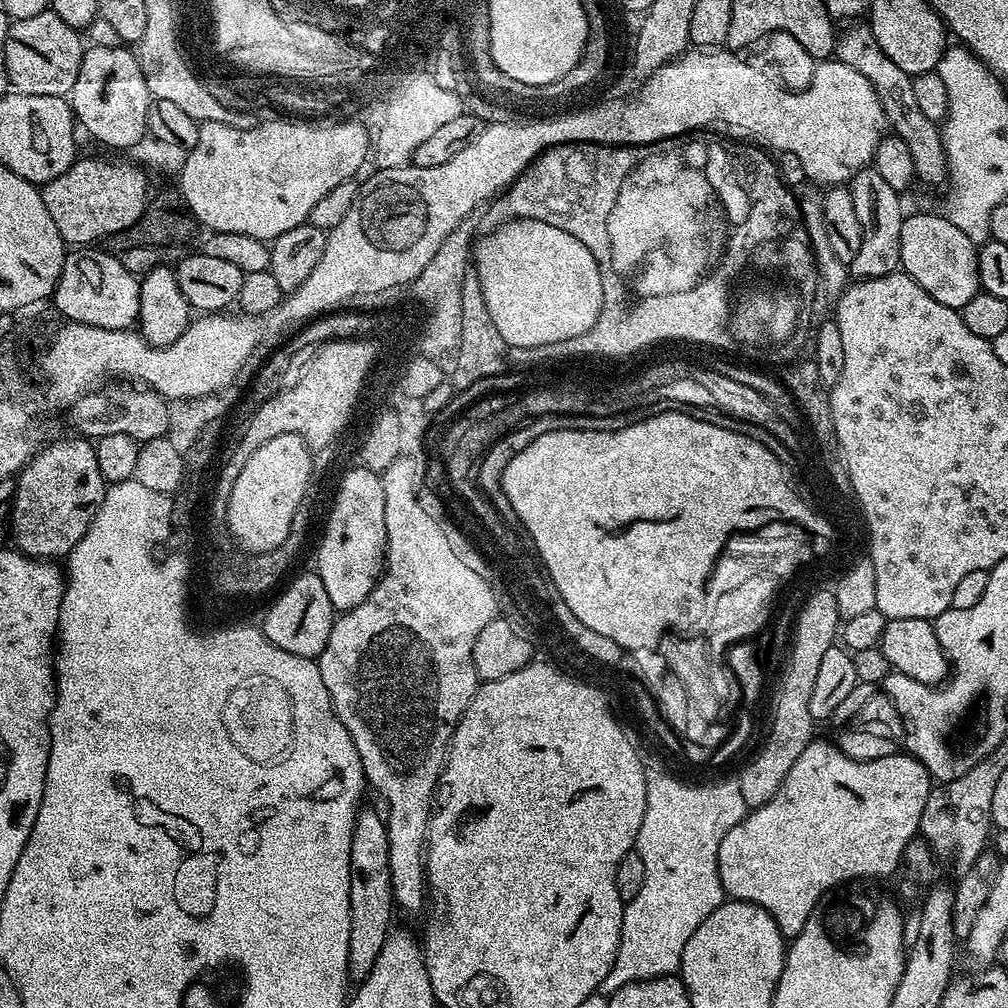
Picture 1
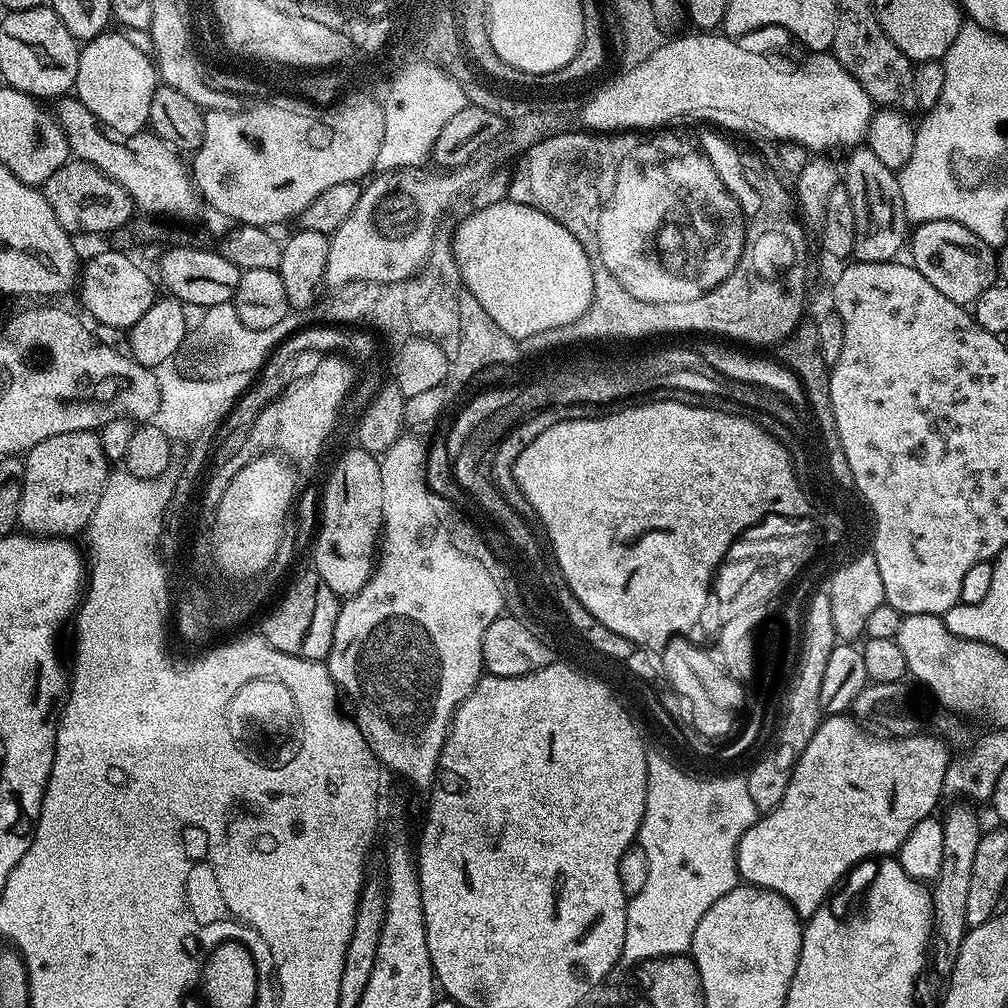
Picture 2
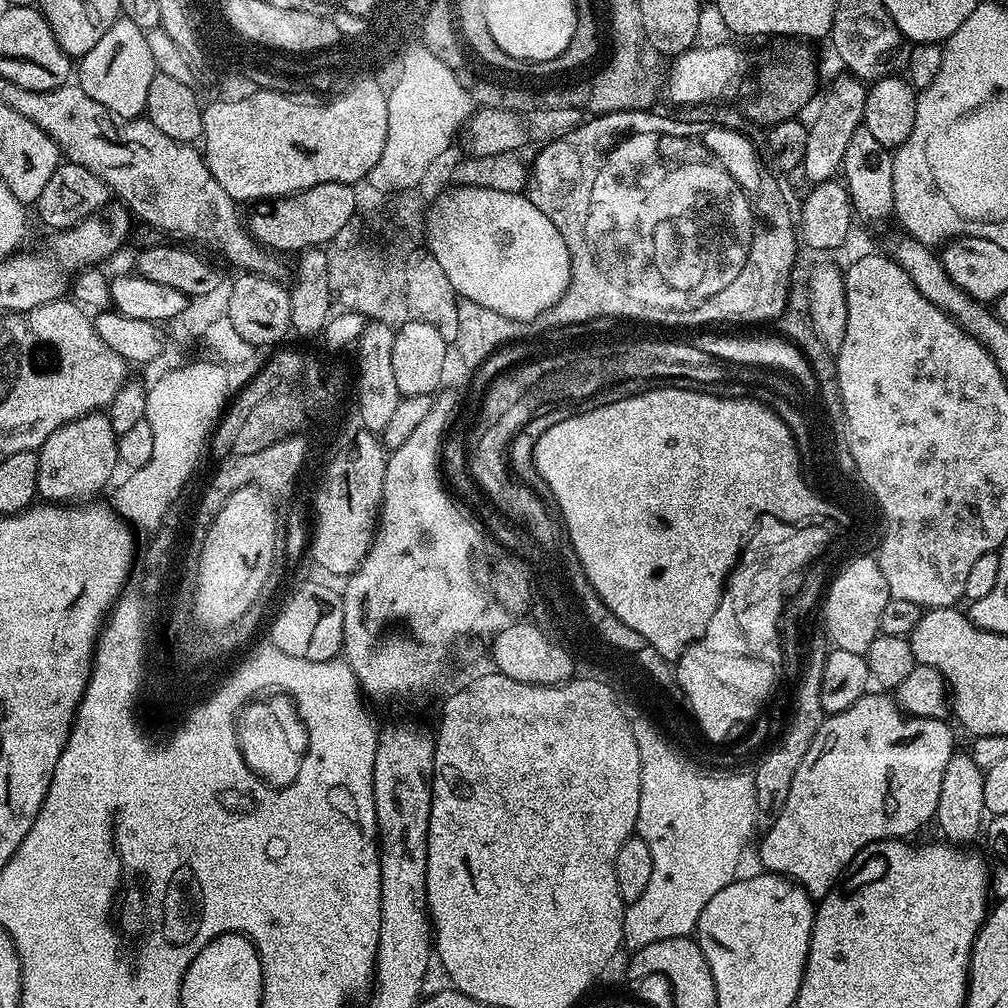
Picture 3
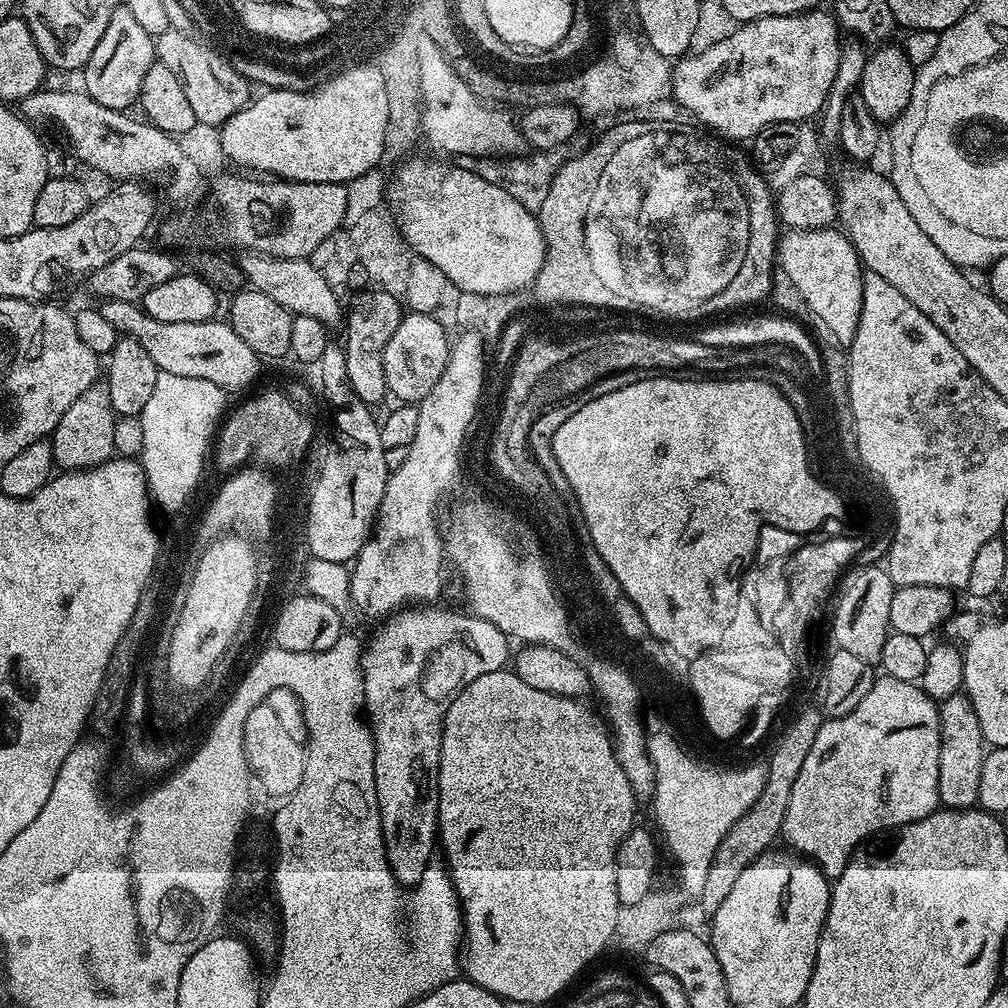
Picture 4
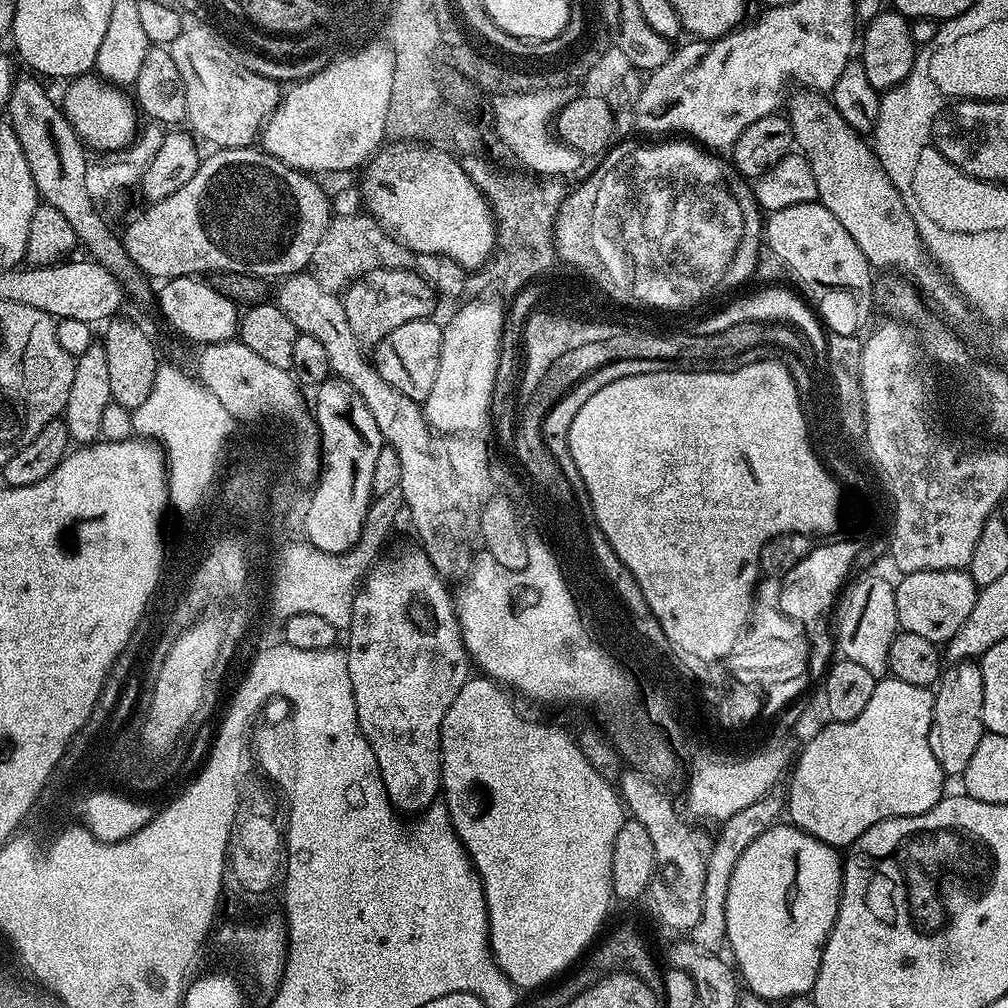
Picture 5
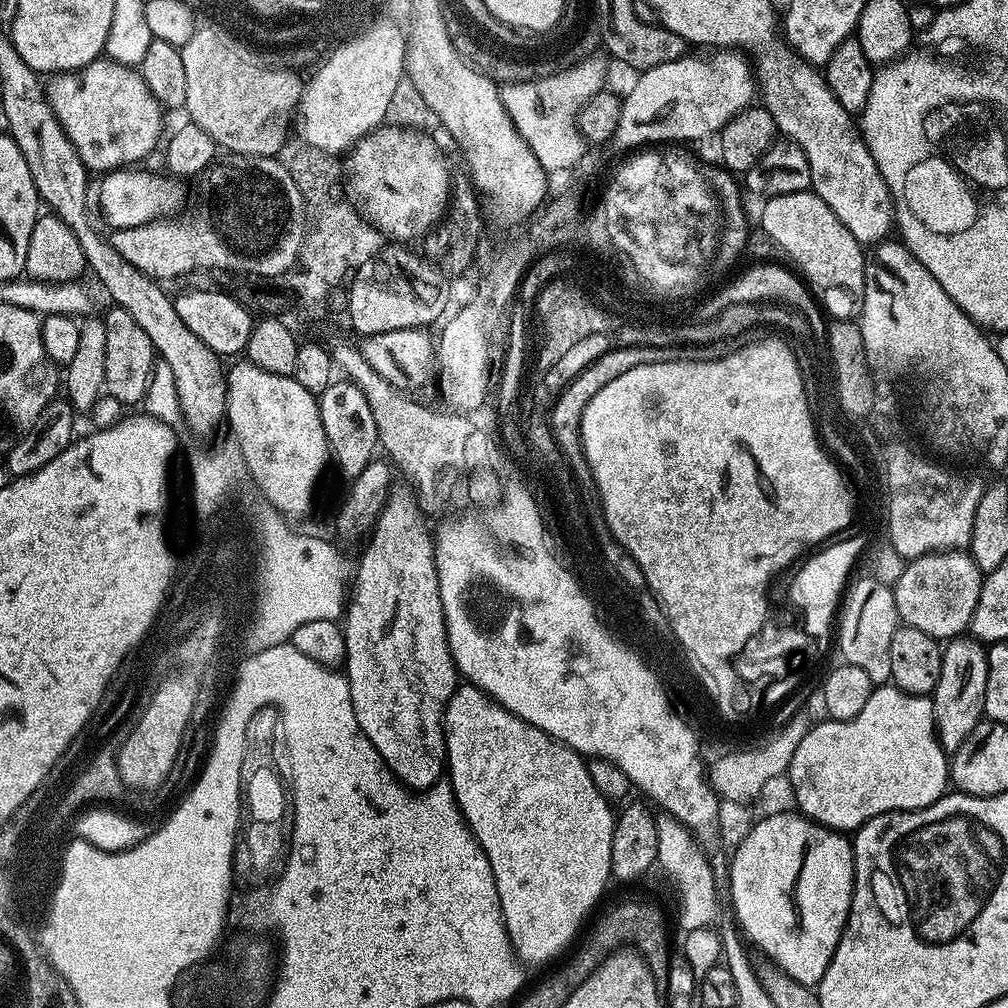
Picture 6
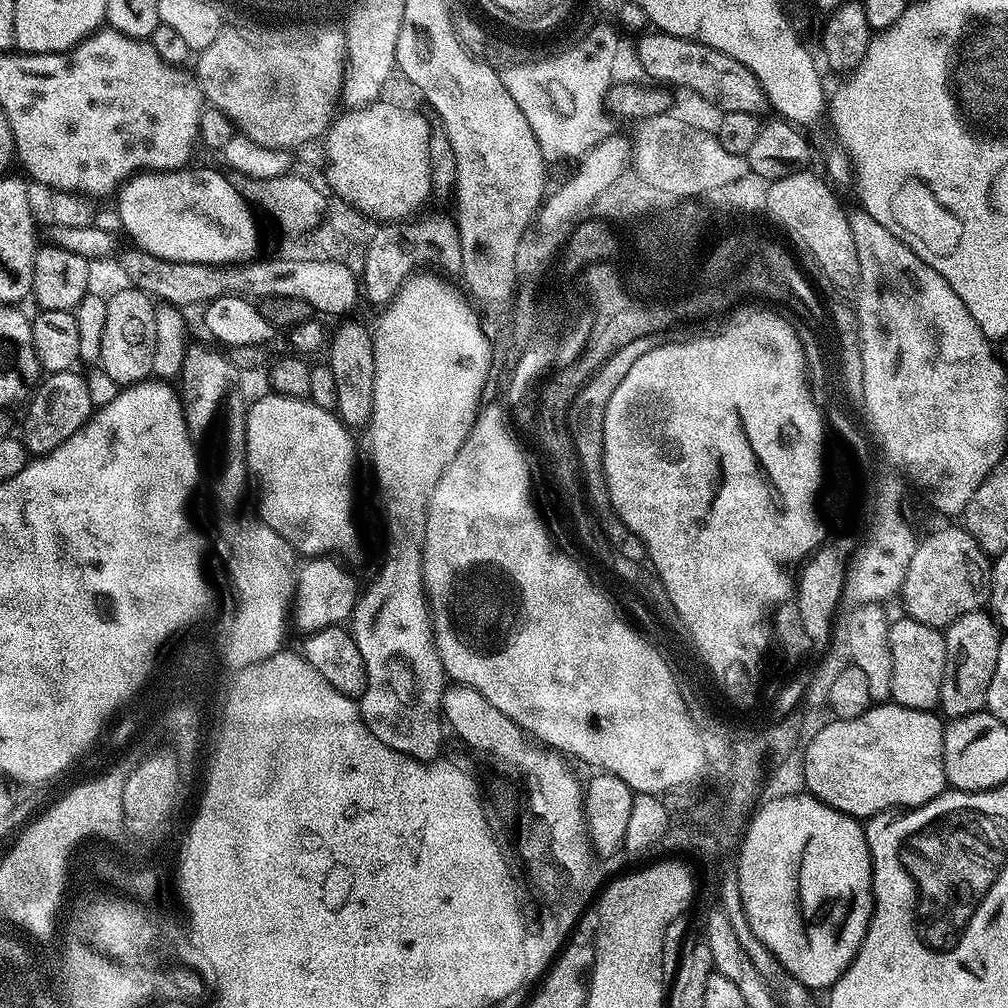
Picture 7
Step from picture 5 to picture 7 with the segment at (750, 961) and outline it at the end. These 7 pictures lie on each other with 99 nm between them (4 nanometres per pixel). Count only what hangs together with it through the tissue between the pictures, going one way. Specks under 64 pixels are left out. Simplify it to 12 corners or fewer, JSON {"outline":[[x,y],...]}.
{"outline":[[767,799],[738,844],[746,918],[827,989],[872,921],[864,824]]}

